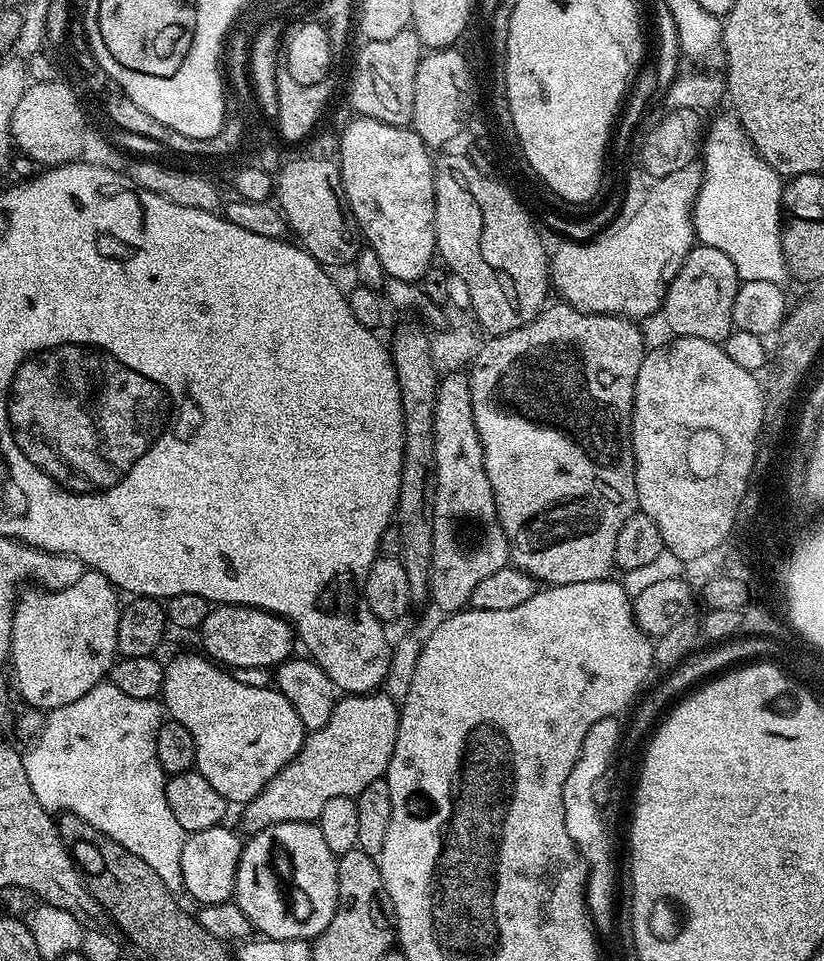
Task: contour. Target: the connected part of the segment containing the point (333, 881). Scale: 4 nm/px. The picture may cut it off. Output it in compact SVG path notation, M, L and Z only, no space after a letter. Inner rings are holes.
M282 822L247 837L238 862L234 903L246 914L253 929L270 939L300 939L313 941L330 926L338 902L337 853L326 846L319 823Z

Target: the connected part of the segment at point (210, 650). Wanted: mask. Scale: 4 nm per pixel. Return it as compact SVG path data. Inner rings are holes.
M221 604L206 614L206 622L198 630L203 655L225 669L255 668L275 669L293 655L294 629L288 621L261 608Z

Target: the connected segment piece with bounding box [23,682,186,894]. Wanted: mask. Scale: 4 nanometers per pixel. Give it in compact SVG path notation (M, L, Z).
M102 682L94 686L78 702L51 709L43 717L38 741L29 752L23 753L26 776L41 806L52 814L69 812L102 830L114 842L126 846L130 854L138 854L162 878L166 890L184 892L182 882L182 846L186 833L178 826L178 818L166 802L166 774L156 760L156 739L162 723L162 704L159 699L130 698L118 686Z

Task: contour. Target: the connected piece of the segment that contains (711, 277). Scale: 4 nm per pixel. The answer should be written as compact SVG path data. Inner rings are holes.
M697 243L682 262L678 274L668 287L662 305L662 317L668 323L673 337L693 336L723 342L734 331L732 311L734 310L734 294L738 294L742 281L736 264L730 262L721 248Z

